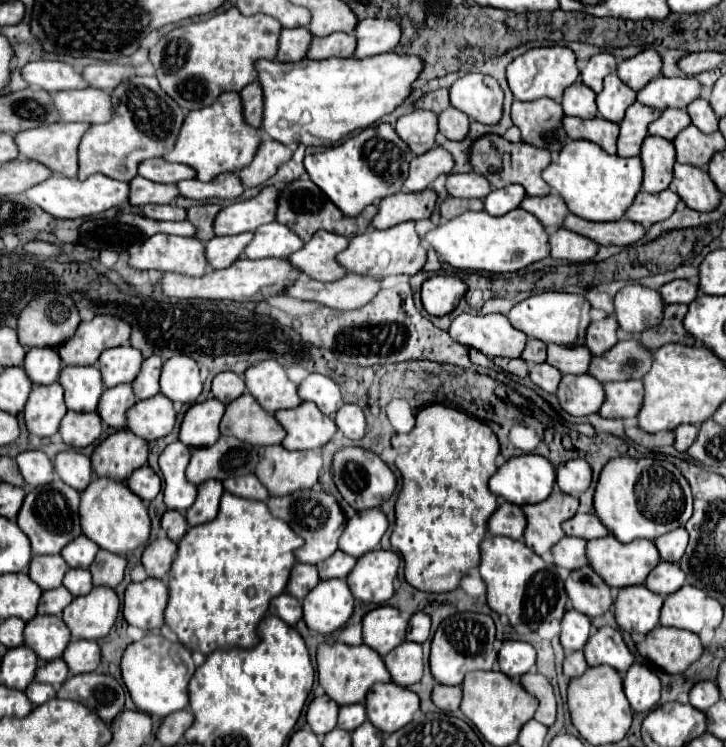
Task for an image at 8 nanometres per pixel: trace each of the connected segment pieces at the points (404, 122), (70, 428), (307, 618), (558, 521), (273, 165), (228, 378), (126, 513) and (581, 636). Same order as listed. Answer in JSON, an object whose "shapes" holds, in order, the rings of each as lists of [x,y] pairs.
{"shapes":[[[[415,109],[413,113],[399,117],[395,131],[415,155],[421,155],[435,145],[437,115],[433,111]]],[[[67,411],[67,415],[61,421],[59,433],[63,437],[63,443],[75,449],[83,449],[99,439],[103,431],[101,417],[97,413],[75,413]]],[[[327,579],[303,599],[303,621],[311,631],[331,635],[351,619],[353,605],[355,597],[347,579]]],[[[551,493],[549,499],[525,505],[523,511],[527,515],[527,529],[523,533],[525,545],[537,555],[549,555],[553,545],[557,545],[563,537],[563,521],[571,519],[577,513],[579,499],[565,493]]],[[[265,139],[265,141],[261,141],[253,161],[237,171],[237,177],[241,179],[243,187],[257,187],[257,185],[265,183],[269,177],[273,177],[275,171],[279,169],[279,165],[289,161],[291,155],[293,153],[283,143]]],[[[225,371],[225,373],[219,373],[213,379],[213,389],[211,391],[219,401],[231,403],[233,399],[237,399],[237,397],[241,397],[245,393],[245,381],[243,381],[241,375]]],[[[95,477],[93,483],[81,493],[81,527],[83,535],[95,541],[101,549],[127,555],[149,541],[151,519],[145,503],[133,495],[125,483]]],[[[567,611],[563,621],[561,621],[561,645],[565,653],[581,651],[589,639],[591,631],[591,621],[587,615],[581,615],[577,611]]]]}

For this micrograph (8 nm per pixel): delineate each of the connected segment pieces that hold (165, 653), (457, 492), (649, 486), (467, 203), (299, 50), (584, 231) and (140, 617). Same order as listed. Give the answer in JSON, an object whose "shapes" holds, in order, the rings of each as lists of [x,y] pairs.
{"shapes":[[[[147,633],[141,641],[131,643],[121,659],[123,683],[129,689],[129,695],[135,707],[147,715],[171,715],[189,705],[187,683],[193,673],[193,665],[183,661],[181,645],[171,643],[159,633]]],[[[427,405],[419,409],[413,431],[407,435],[395,435],[391,443],[393,449],[397,449],[395,465],[403,475],[403,487],[395,503],[397,521],[391,533],[391,545],[405,559],[405,579],[419,591],[453,591],[459,587],[461,577],[469,569],[479,567],[479,543],[487,535],[487,521],[499,505],[497,497],[487,487],[489,477],[497,471],[497,435],[485,423],[459,409],[445,405]]],[[[619,457],[603,467],[595,487],[593,507],[601,523],[605,523],[621,543],[629,543],[637,537],[657,539],[677,527],[685,527],[693,511],[693,495],[687,479],[673,463],[649,457]]],[[[447,197],[441,203],[441,217],[443,219],[453,219],[457,215],[461,215],[463,211],[481,211],[483,209],[483,201],[481,199],[455,199],[455,197]]],[[[281,29],[277,59],[279,61],[301,61],[311,43],[311,37],[313,35],[309,33],[309,29]]],[[[573,213],[565,217],[563,227],[573,233],[593,239],[599,245],[631,245],[631,243],[637,243],[645,235],[645,227],[639,227],[637,223],[629,219],[597,223],[597,221],[581,219]]],[[[153,577],[131,583],[125,591],[123,601],[123,615],[129,625],[135,625],[143,631],[161,629],[163,627],[163,611],[167,607],[169,589],[163,581],[157,581]]]]}

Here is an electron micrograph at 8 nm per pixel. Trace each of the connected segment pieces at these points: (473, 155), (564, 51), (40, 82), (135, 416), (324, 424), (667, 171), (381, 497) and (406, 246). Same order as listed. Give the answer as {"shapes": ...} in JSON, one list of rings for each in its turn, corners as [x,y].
{"shapes":[[[[495,133],[481,135],[479,139],[475,139],[471,143],[471,149],[469,149],[469,163],[471,163],[473,171],[487,177],[493,189],[507,187],[511,183],[519,183],[525,187],[527,195],[547,195],[551,191],[549,185],[541,179],[541,171],[547,167],[549,161],[551,161],[551,157],[549,157],[547,149],[523,143],[523,141],[511,143]]],[[[561,45],[529,49],[507,65],[509,89],[513,91],[515,99],[521,99],[521,101],[533,101],[539,97],[551,97],[559,101],[565,87],[575,83],[577,77],[579,77],[579,69],[575,65],[575,53],[569,47],[561,47]]],[[[31,61],[21,69],[21,77],[29,87],[39,87],[49,93],[87,87],[79,71],[63,61]]],[[[157,393],[155,397],[137,401],[127,411],[127,427],[145,441],[155,441],[169,435],[175,427],[173,401]]],[[[303,401],[295,409],[281,409],[275,417],[287,431],[287,437],[281,443],[287,451],[321,449],[337,433],[335,421],[323,415],[319,407],[309,401]]],[[[645,137],[641,145],[641,163],[643,163],[643,185],[645,193],[661,193],[669,187],[673,177],[675,149],[673,143],[661,137]]],[[[361,447],[341,449],[333,457],[333,467],[335,467],[335,485],[337,485],[339,493],[343,495],[343,499],[355,511],[365,511],[365,509],[381,507],[393,495],[393,491],[397,487],[397,477],[387,467],[387,463],[381,461],[381,457],[377,457],[375,453],[371,453],[367,449],[361,449]]],[[[399,223],[391,229],[367,229],[367,233],[357,235],[349,241],[349,247],[337,255],[337,263],[345,267],[345,271],[355,275],[369,275],[369,277],[389,277],[389,275],[415,275],[421,271],[427,255],[421,247],[421,239],[415,231],[415,223]]]]}

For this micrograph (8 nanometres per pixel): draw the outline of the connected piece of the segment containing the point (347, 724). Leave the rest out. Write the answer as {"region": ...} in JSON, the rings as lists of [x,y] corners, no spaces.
{"region":[[[353,703],[353,705],[345,705],[339,709],[339,721],[337,727],[345,729],[345,731],[355,731],[363,721],[367,719],[365,715],[365,705],[363,703]]]}

